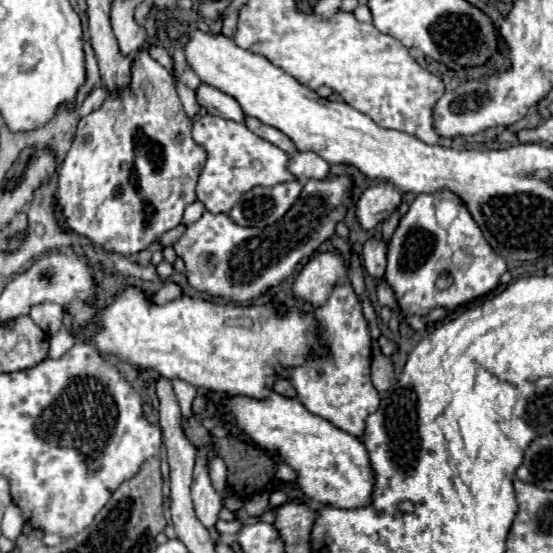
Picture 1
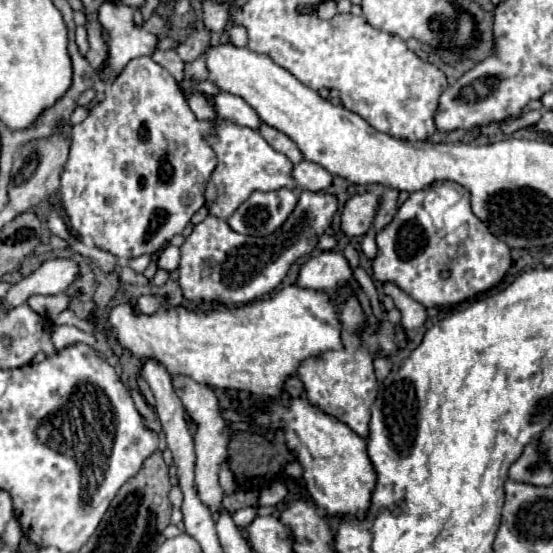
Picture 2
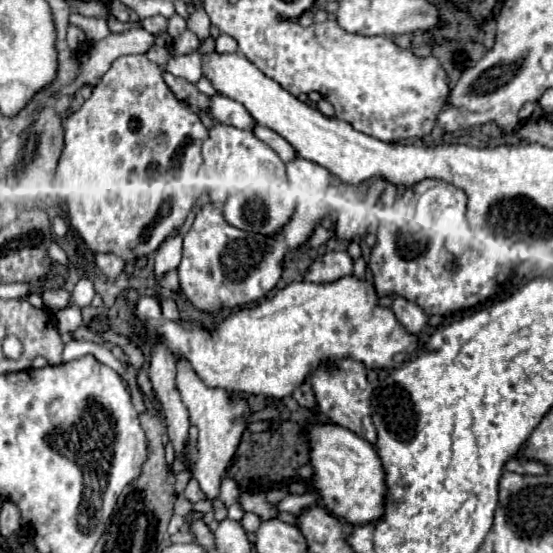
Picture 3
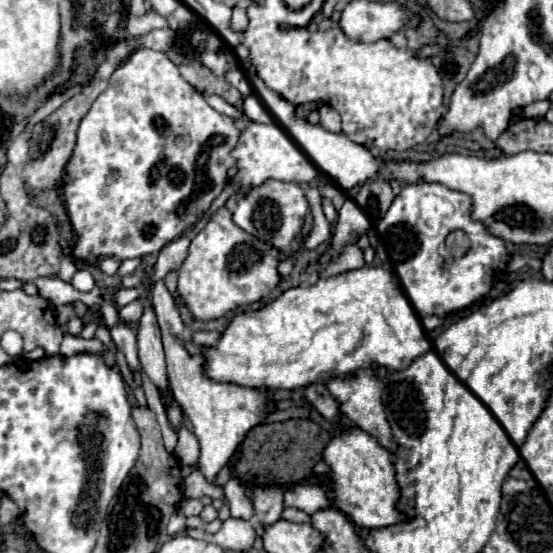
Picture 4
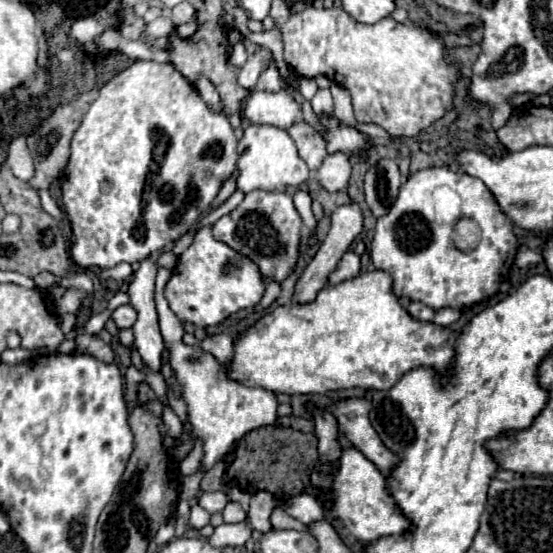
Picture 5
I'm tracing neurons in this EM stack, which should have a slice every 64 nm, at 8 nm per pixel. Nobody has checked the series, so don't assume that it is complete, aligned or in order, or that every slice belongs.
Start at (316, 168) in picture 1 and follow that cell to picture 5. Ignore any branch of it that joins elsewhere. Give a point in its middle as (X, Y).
(334, 173)

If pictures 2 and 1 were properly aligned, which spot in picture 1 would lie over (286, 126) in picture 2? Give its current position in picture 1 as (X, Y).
(284, 123)

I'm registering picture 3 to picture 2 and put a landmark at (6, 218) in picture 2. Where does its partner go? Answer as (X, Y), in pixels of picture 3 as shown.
(11, 218)

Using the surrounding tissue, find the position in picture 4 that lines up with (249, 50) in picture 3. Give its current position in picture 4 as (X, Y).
(254, 57)

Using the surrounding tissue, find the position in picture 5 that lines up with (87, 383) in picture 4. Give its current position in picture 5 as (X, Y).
(86, 382)

